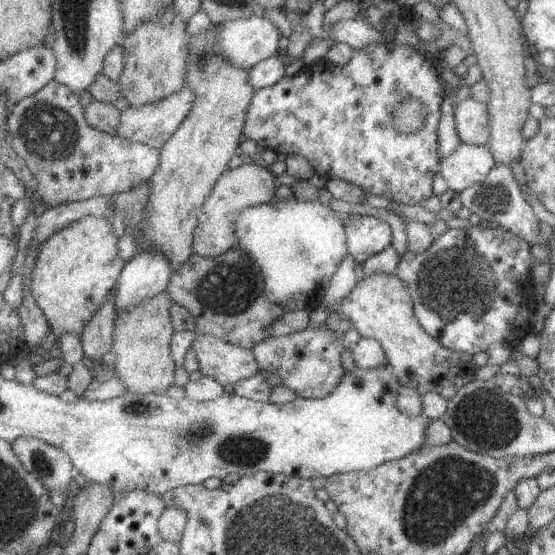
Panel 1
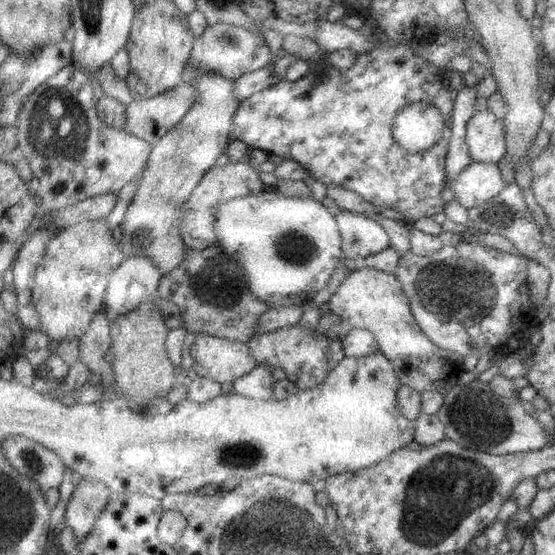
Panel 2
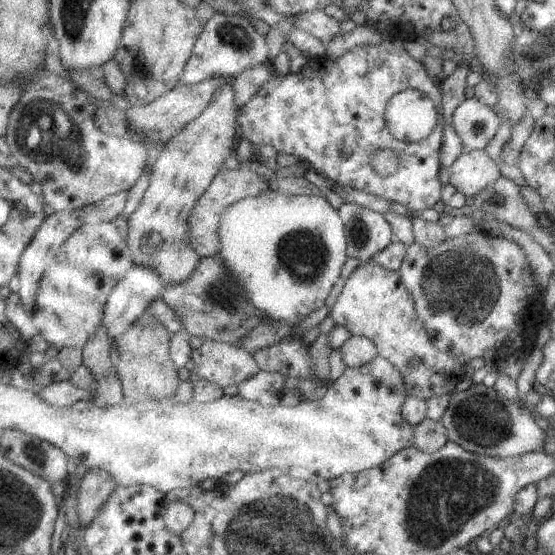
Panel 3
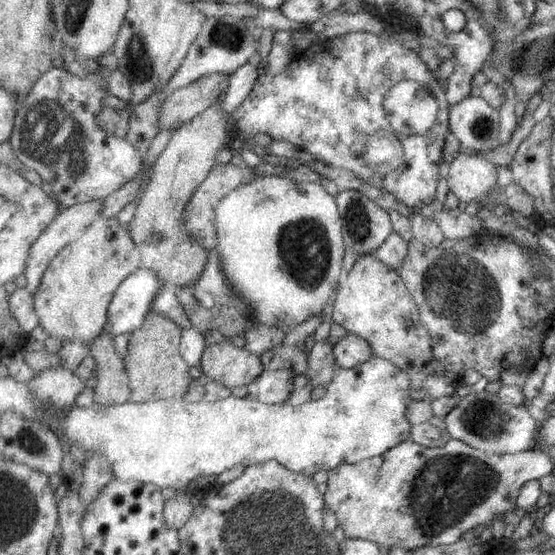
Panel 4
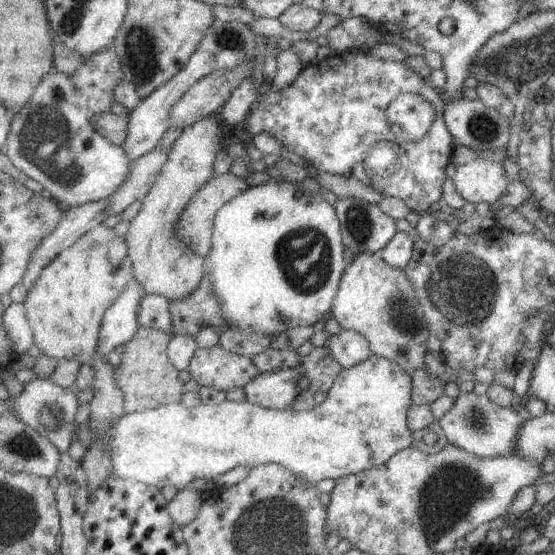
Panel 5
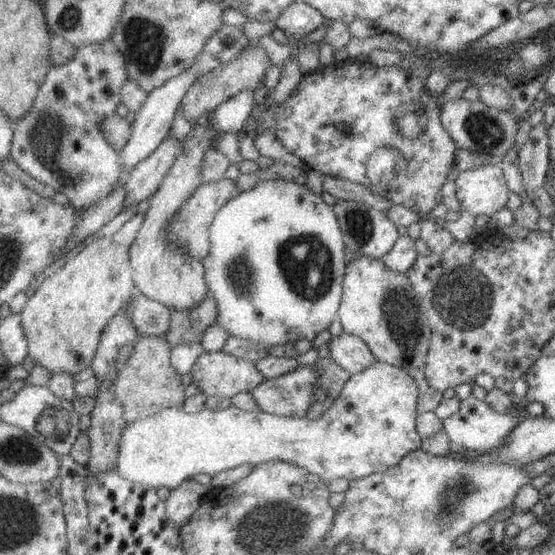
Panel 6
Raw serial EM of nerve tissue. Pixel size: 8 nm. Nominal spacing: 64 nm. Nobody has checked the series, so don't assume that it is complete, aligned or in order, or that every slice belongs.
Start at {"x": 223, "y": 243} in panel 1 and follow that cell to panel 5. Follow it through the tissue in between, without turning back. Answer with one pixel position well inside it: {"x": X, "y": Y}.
{"x": 196, "y": 226}

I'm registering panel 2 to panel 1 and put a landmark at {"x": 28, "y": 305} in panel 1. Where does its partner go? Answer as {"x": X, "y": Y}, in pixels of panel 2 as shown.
{"x": 25, "y": 303}

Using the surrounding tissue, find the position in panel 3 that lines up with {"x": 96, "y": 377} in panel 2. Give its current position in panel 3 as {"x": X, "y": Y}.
{"x": 99, "y": 378}

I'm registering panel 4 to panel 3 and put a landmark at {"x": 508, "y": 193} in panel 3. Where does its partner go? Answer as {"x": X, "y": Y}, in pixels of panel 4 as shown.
{"x": 501, "y": 196}

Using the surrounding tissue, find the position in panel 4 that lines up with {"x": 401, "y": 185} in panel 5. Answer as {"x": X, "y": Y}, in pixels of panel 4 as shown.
{"x": 398, "y": 178}

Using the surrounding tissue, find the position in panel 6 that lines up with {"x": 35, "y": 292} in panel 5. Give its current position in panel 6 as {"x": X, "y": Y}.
{"x": 35, "y": 298}

